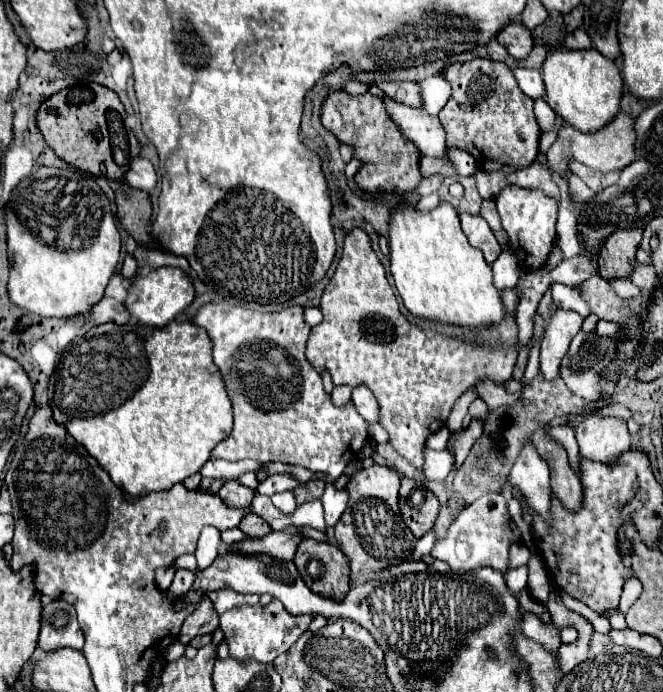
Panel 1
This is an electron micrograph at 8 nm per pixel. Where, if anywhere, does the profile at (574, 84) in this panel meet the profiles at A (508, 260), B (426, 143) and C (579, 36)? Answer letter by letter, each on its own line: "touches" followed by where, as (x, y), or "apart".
A: apart
B: apart
C: touches (577, 49)

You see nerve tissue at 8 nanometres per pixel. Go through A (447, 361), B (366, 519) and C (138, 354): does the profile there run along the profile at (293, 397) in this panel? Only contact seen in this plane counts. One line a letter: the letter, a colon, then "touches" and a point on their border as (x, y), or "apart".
A: touches (305, 354)
B: touches (346, 506)
C: touches (222, 378)

